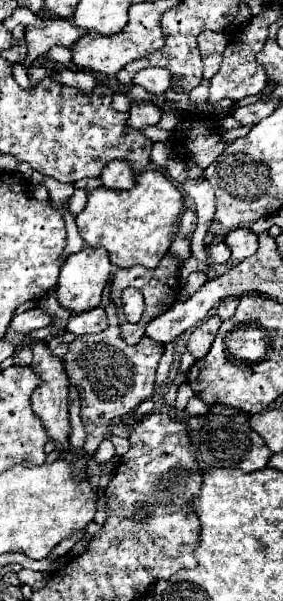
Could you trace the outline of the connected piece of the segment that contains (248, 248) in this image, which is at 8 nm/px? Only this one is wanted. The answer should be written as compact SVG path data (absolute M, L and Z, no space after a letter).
M234 229L228 233L228 237L224 241L232 249L232 259L236 259L236 261L242 261L242 259L254 255L258 249L258 239L248 229Z

